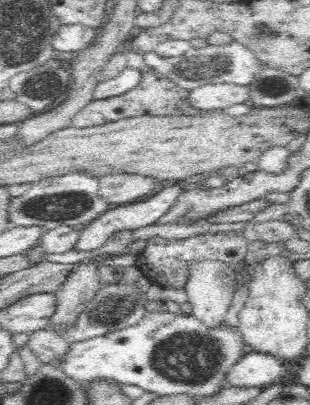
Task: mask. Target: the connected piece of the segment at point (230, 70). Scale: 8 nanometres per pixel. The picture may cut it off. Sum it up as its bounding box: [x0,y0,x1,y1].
[143,43,258,89]

